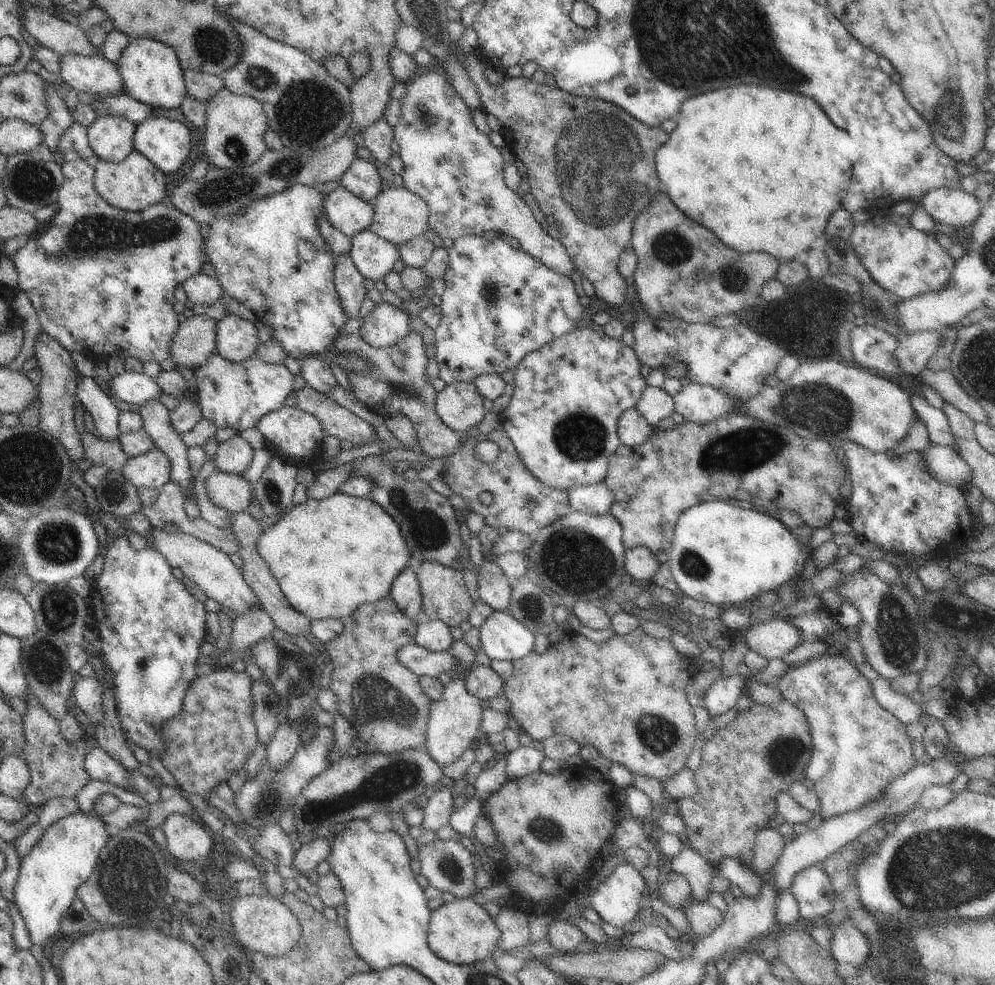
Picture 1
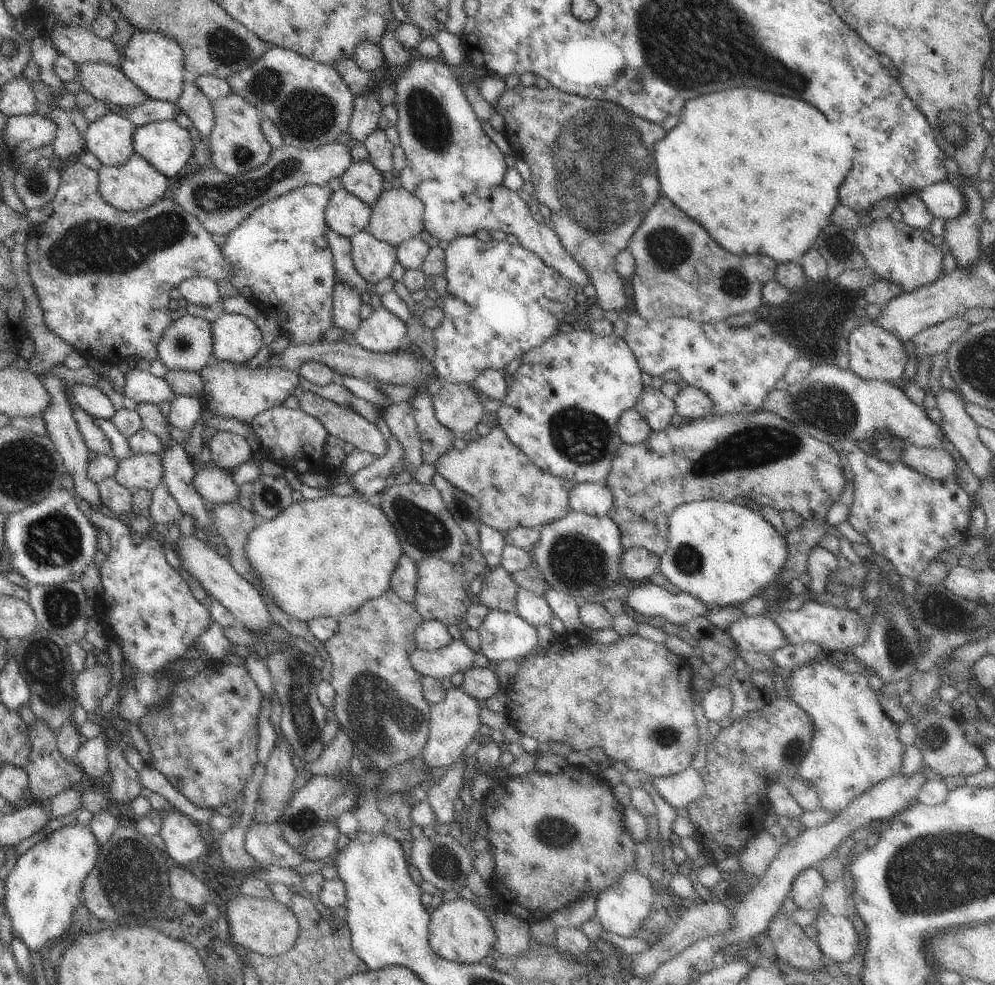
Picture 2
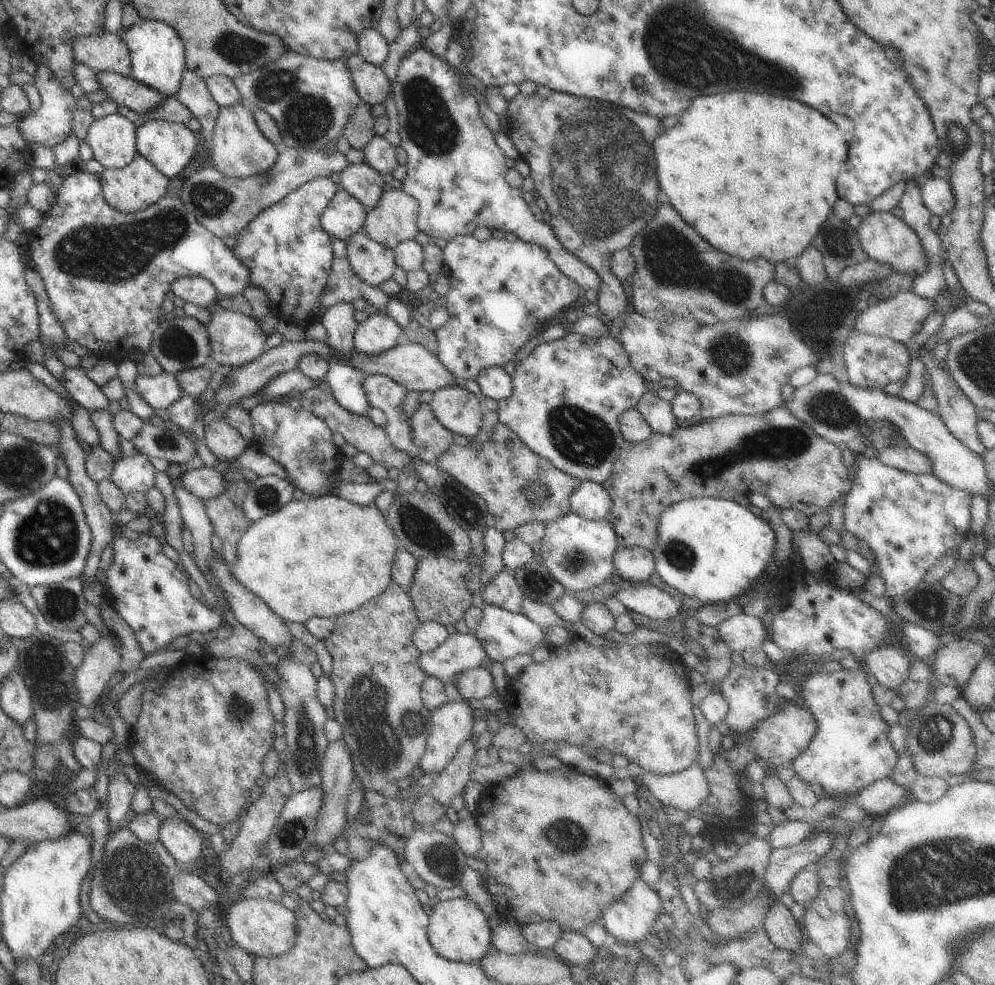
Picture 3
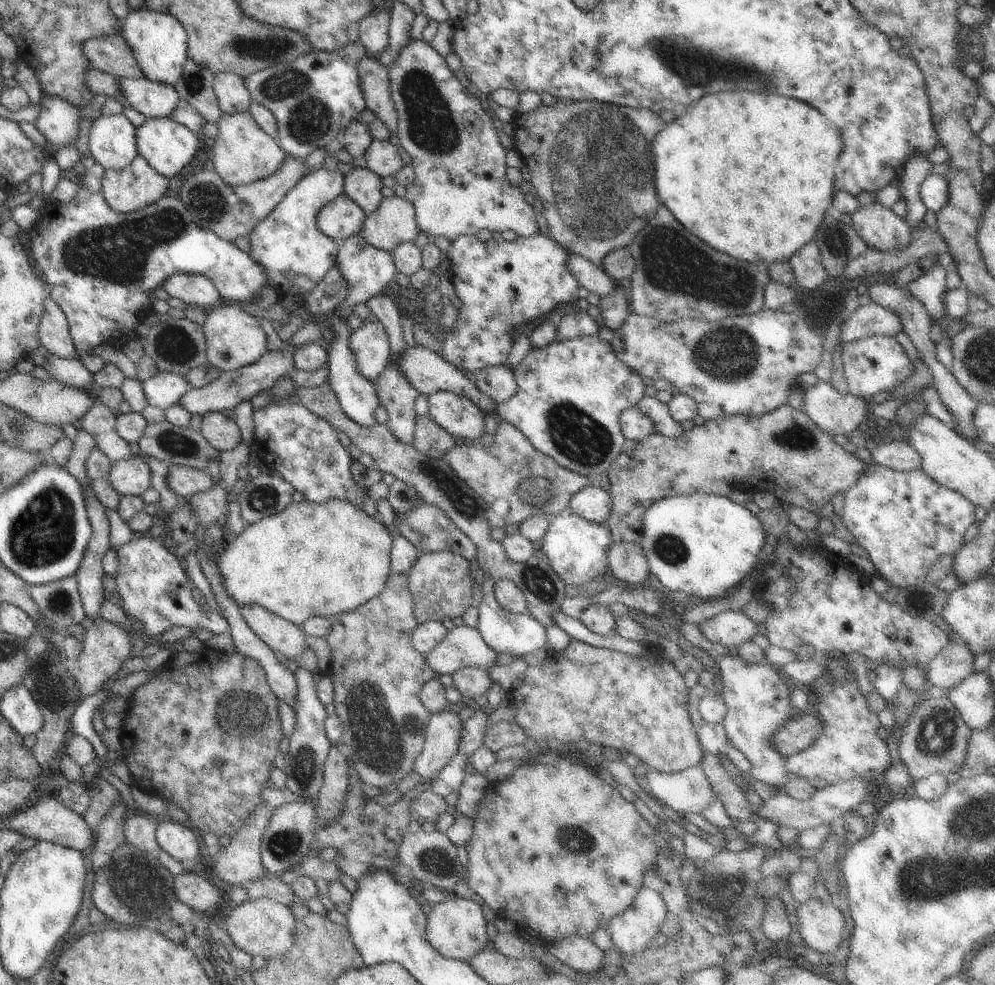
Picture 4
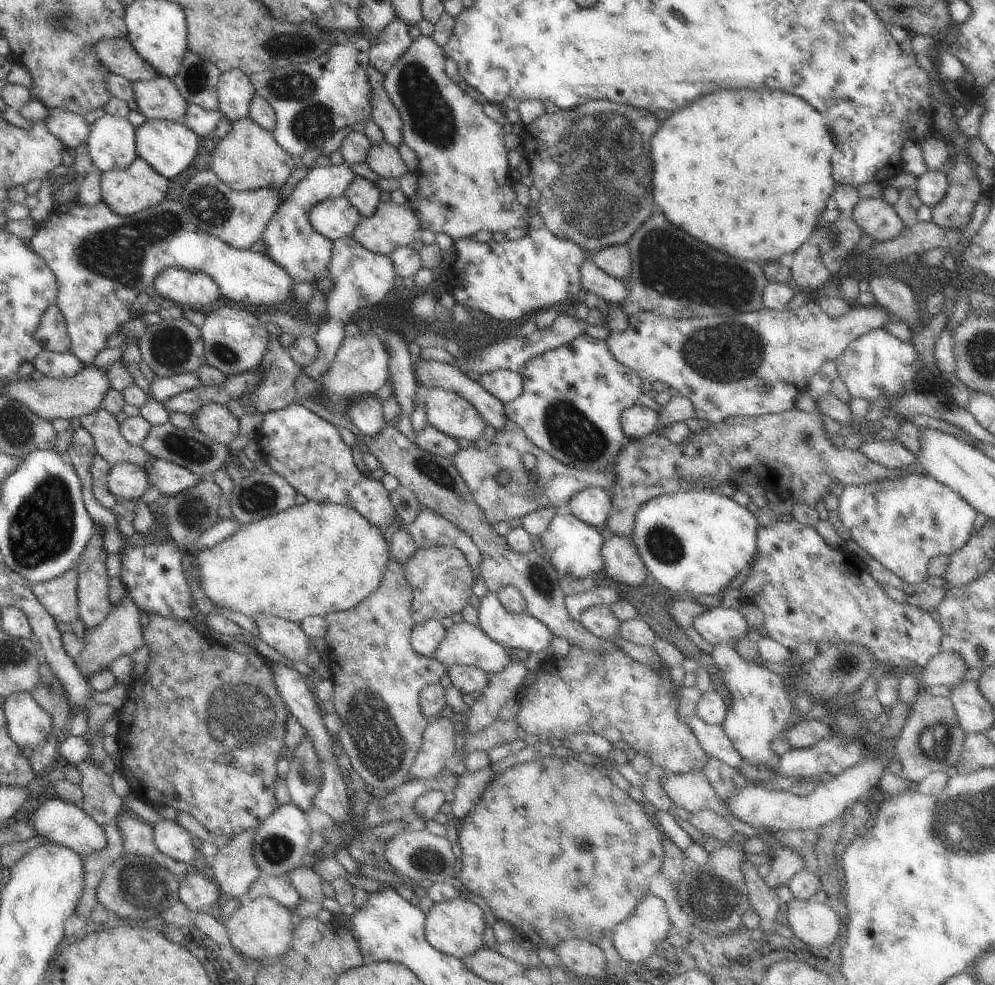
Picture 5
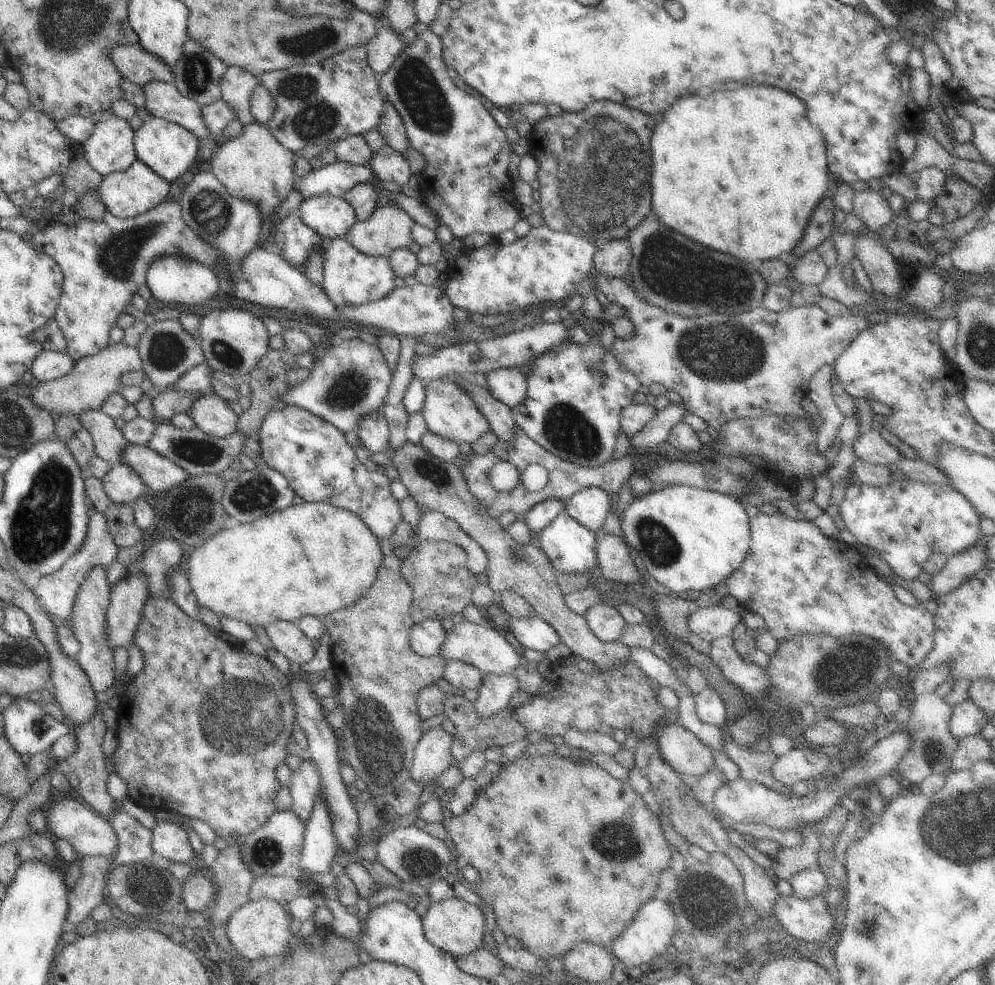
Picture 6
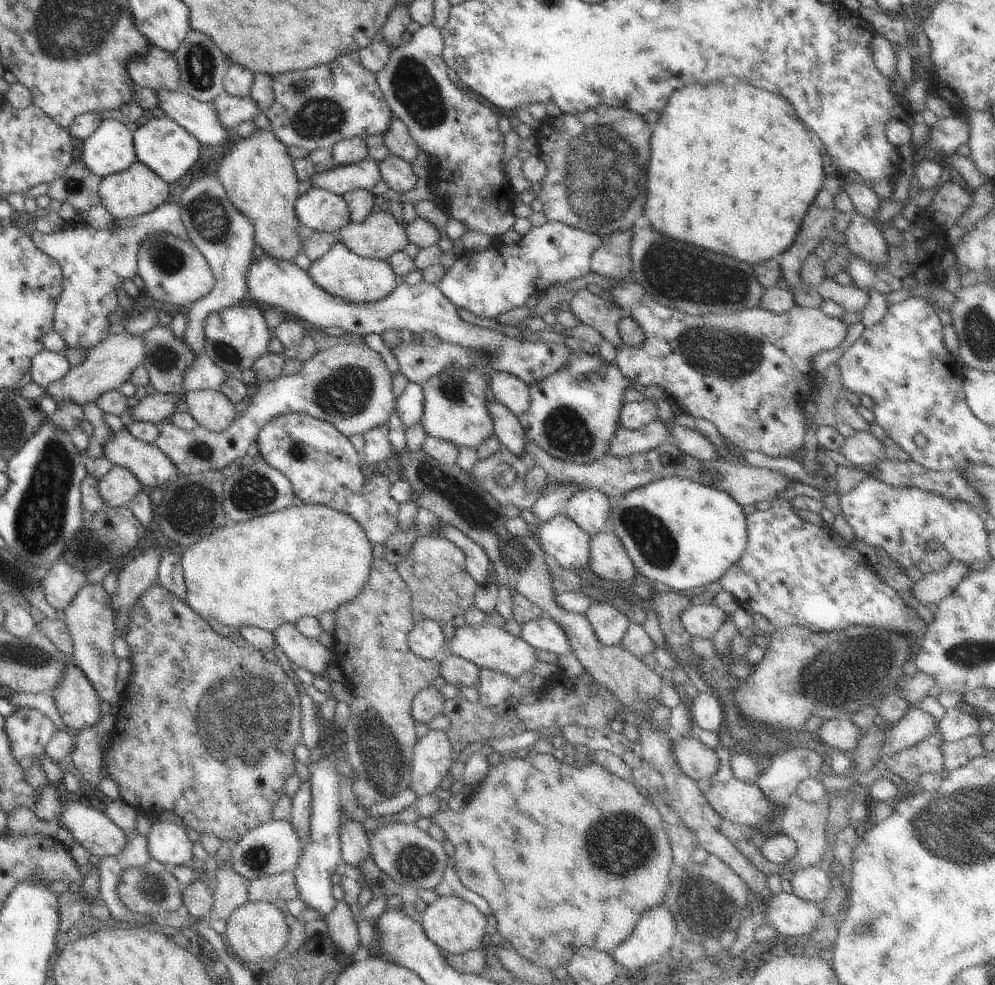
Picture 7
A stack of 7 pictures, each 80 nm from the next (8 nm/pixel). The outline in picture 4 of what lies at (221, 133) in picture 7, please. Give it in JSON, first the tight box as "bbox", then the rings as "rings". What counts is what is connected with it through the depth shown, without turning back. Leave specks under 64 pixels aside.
{"bbox":[118,77,180,119],"rings":[[[121,77],[118,80],[121,94],[128,100],[128,104],[147,119],[168,117],[180,100],[172,85],[152,82],[144,77]]]}

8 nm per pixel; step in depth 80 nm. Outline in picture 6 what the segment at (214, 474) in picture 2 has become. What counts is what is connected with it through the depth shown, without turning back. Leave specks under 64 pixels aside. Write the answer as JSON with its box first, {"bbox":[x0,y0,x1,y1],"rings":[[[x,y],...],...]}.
{"bbox":[121,444,192,496],"rings":[[[129,444],[121,462],[128,463],[142,477],[148,490],[158,496],[192,477],[181,466],[144,445]]]}

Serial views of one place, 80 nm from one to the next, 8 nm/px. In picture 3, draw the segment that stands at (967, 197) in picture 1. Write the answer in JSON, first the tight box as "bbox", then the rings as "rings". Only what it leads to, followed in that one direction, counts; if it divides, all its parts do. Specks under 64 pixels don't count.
{"bbox":[921,173,955,218],"rings":[[[944,173],[922,182],[921,197],[928,210],[940,218],[955,207],[954,191]]]}

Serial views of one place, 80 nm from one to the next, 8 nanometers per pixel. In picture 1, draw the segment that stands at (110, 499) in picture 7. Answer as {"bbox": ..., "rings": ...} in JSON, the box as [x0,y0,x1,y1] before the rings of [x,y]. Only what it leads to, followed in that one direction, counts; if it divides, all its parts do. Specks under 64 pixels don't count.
{"bbox":[120,447,170,490],"rings":[[[156,447],[144,455],[128,458],[120,471],[137,490],[161,489],[170,481],[170,458]]]}

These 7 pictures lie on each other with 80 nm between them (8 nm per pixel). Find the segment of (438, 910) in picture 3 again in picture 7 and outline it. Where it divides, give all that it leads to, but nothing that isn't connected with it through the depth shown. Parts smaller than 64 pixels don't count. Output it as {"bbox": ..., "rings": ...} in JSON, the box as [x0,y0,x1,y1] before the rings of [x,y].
{"bbox":[421,895,487,955],"rings":[[[442,895],[427,903],[427,907],[422,913],[421,925],[426,936],[442,951],[461,955],[482,947],[487,916],[482,914],[471,902],[466,902],[454,895]]]}

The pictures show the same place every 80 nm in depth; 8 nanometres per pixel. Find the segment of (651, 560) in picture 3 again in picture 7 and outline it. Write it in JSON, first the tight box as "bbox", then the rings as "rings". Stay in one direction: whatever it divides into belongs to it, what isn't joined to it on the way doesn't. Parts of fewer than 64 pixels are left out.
{"bbox":[589,528,638,584],"rings":[[[608,528],[595,534],[590,540],[589,568],[612,584],[631,581],[638,572],[628,556],[622,541],[612,529]]]}

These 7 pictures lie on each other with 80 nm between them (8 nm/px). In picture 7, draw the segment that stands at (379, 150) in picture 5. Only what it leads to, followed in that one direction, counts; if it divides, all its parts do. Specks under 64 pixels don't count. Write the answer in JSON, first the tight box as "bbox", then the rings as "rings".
{"bbox":[378,153,418,192],"rings":[[[388,153],[386,158],[378,162],[381,178],[398,192],[412,190],[416,186],[418,177],[412,171],[410,162],[397,154]]]}

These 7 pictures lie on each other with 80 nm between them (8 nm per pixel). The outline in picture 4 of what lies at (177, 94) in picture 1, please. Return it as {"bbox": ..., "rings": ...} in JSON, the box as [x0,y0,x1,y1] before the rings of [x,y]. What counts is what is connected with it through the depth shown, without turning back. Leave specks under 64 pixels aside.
{"bbox":[120,6,187,86],"rings":[[[144,6],[127,15],[123,29],[120,34],[128,43],[134,58],[137,60],[138,66],[141,68],[142,77],[152,82],[162,83],[174,86],[180,78],[185,60],[187,59],[187,31],[178,22],[173,15],[165,15],[164,13],[155,13],[148,11]]]}

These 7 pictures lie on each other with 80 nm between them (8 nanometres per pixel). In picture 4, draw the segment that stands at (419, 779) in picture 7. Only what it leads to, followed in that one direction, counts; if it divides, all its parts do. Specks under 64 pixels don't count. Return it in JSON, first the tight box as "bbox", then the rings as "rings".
{"bbox":[413,708,465,782],"rings":[[[444,708],[429,718],[425,745],[413,770],[427,782],[433,781],[458,752],[465,723],[459,714]]]}

